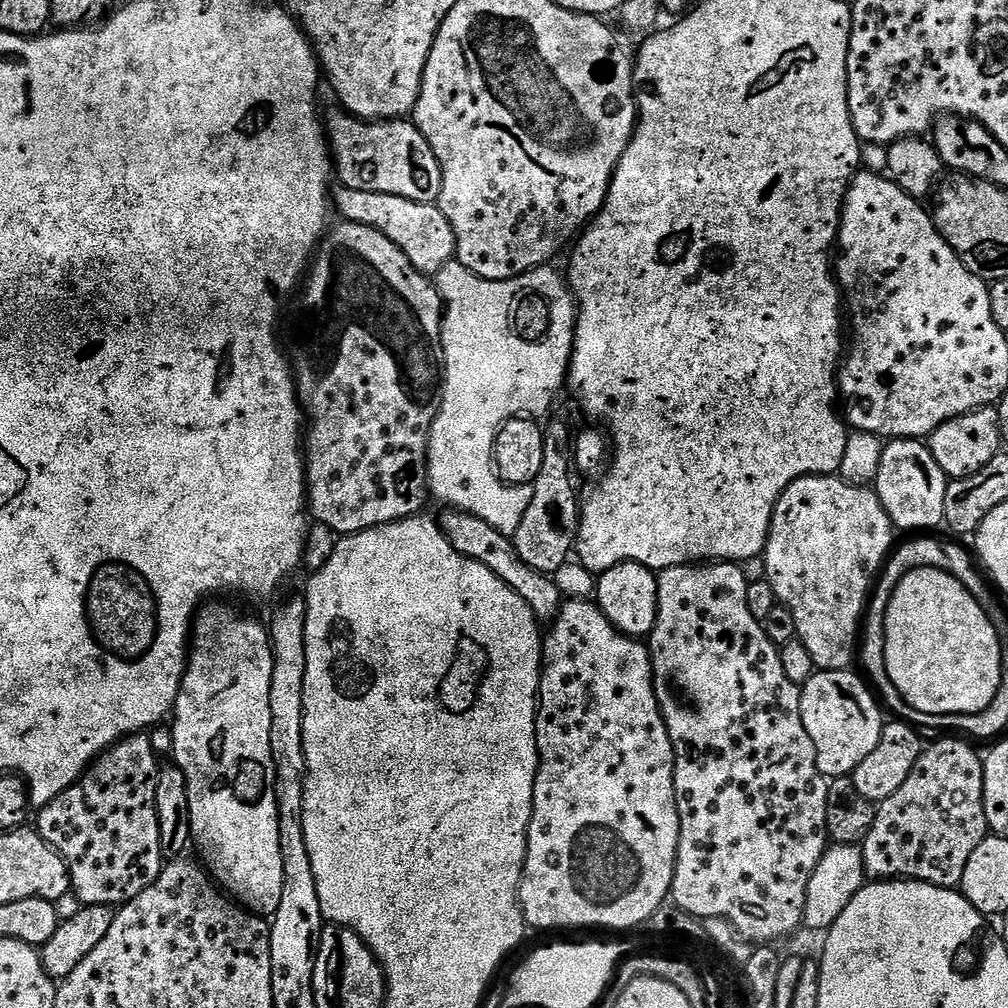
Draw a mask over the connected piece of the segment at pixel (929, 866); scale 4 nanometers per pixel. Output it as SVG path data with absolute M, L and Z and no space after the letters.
M940 739L944 740L925 747L901 788L876 805L874 826L870 826L862 845L865 877L873 881L921 880L955 889L966 874L970 854L988 839L981 753L976 753L967 739Z

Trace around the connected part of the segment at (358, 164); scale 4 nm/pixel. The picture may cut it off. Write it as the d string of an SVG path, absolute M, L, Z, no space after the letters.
M337 110L326 120L326 135L330 145L330 155L334 161L334 172L339 183L345 188L370 190L378 194L398 194L398 198L410 198L410 202L419 204L436 204L440 199L442 170L430 142L418 129L415 123L407 119L377 120L369 122L353 116L343 110Z

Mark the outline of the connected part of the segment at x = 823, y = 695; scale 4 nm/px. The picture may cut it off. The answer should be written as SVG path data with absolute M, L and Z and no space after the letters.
M852 670L842 672L817 671L800 688L800 713L806 734L816 751L818 770L826 778L848 778L852 771L869 756L870 750L878 746L878 738L882 734L886 720L880 717L880 708L874 697L868 693L868 688L852 673Z

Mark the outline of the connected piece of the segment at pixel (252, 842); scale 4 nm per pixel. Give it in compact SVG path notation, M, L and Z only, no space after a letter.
M208 602L203 605L197 611L194 617L194 623L190 629L190 651L186 656L186 663L184 666L184 677L180 683L180 693L176 699L176 706L174 709L174 721L176 720L176 725L172 728L172 756L174 759L175 767L182 770L182 774L186 778L188 783L188 797L190 798L190 822L192 823L192 844L194 848L197 848L200 851L199 859L202 861L203 867L207 869L210 873L213 881L237 905L243 906L247 911L261 917L261 918L271 918L275 916L276 911L278 910L278 902L282 902L282 854L278 850L278 802L276 801L276 779L274 778L274 762L270 758L270 678L274 674L274 658L272 657L272 642L270 639L270 632L267 627L264 628L255 620L252 616L243 616L236 608L231 608L228 604L220 604L224 602Z

